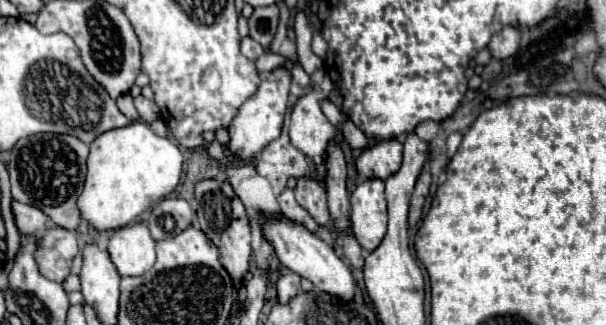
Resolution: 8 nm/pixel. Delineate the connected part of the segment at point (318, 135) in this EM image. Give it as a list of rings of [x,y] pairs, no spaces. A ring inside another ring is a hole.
[[[323,69],[311,74],[311,85],[313,90],[307,92],[305,96],[301,96],[297,100],[297,104],[293,106],[293,112],[291,112],[291,126],[289,126],[289,138],[291,138],[291,144],[301,150],[305,156],[309,156],[315,164],[323,164],[325,160],[325,154],[327,154],[327,148],[329,148],[329,142],[333,142],[341,132],[339,128],[335,128],[323,114],[321,110],[321,100],[326,98],[332,89],[334,84],[331,81],[329,75]]]

